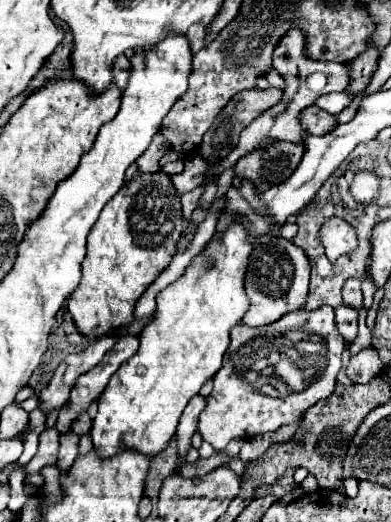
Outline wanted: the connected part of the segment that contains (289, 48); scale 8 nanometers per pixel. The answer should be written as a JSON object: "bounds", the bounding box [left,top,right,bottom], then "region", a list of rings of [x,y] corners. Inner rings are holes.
{"bounds":[217,30,349,174],"region":[[[293,30],[293,34],[287,34],[285,38],[281,38],[281,46],[277,46],[277,54],[273,54],[273,64],[275,64],[277,72],[283,74],[283,78],[287,82],[285,94],[277,106],[273,106],[271,110],[261,114],[261,118],[257,118],[257,122],[253,122],[253,126],[249,126],[247,130],[241,132],[237,150],[233,150],[233,154],[229,154],[229,158],[217,166],[219,174],[221,174],[221,170],[235,166],[235,162],[241,156],[251,152],[265,138],[277,138],[277,140],[285,140],[285,142],[293,142],[293,144],[305,144],[303,128],[299,122],[301,110],[305,110],[307,106],[313,106],[317,102],[317,98],[323,94],[343,92],[347,88],[347,84],[349,84],[347,66],[333,64],[329,61],[311,60],[305,58],[303,54],[305,54],[305,38],[301,38],[301,34],[297,34],[297,30]]]}

